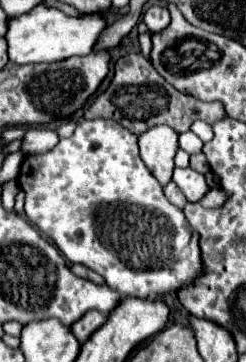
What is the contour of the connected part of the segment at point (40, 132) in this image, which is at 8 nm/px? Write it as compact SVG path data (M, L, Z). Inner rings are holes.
M31 126L25 134L21 152L25 156L31 154L45 154L49 152L53 146L57 146L59 142L59 134L53 128L45 128L45 126Z

